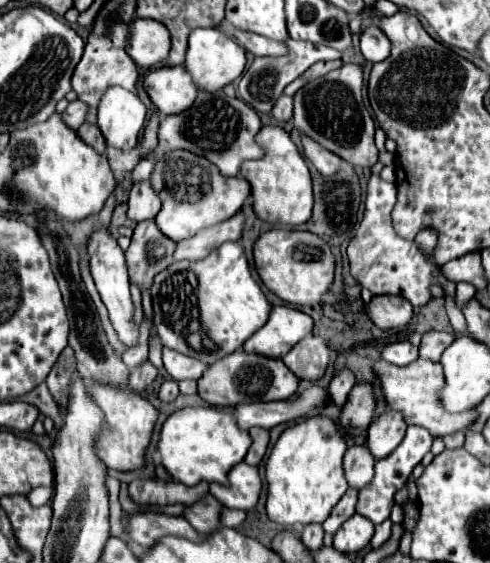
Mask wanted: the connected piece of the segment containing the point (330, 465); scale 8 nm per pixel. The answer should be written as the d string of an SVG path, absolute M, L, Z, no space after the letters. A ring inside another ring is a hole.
M310 417L304 423L288 427L276 441L266 461L266 513L270 521L282 525L284 529L302 527L308 523L324 523L330 517L332 507L348 489L342 467L346 449L346 439L338 431L336 423L328 417Z

